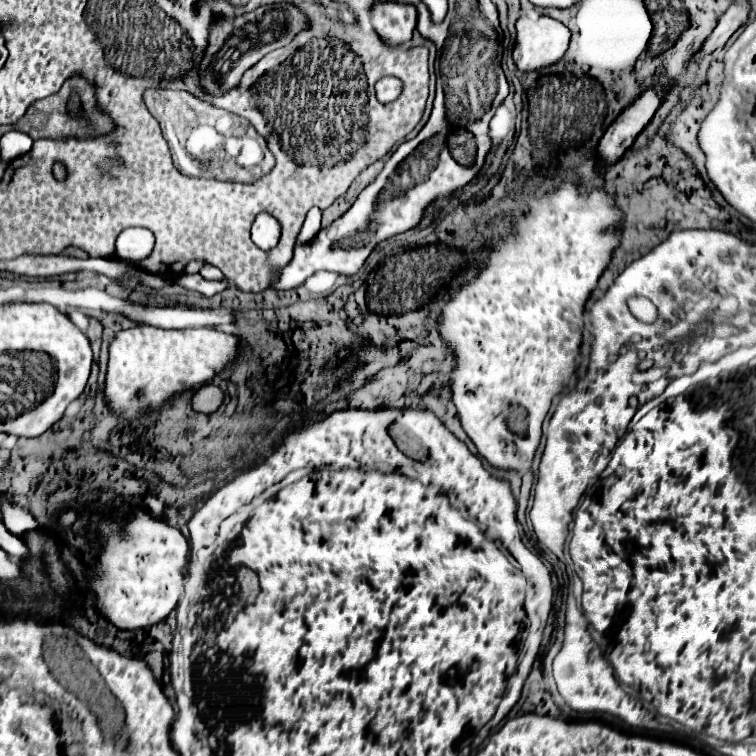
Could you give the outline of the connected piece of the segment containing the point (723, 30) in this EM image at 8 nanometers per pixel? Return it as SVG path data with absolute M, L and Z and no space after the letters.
M734 2L724 16L720 18L718 26L714 28L714 32L710 34L710 38L704 42L704 48L698 52L698 58L702 58L704 54L710 54L714 50L718 50L720 46L724 46L724 42L742 26L746 24L750 14L750 4L748 2Z

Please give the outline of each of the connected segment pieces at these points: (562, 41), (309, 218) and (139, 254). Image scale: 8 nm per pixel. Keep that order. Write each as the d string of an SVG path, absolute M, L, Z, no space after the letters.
M542 16L540 20L530 20L530 18L520 18L516 22L516 46L514 46L514 64L520 72L542 72L558 62L564 60L566 50L568 50L568 40L570 40L570 30L548 16Z
M312 208L312 210L306 214L306 220L304 220L302 228L300 228L300 234L298 234L294 246L304 246L304 244L308 244L308 242L320 232L320 216L322 216L322 212L320 212L318 208Z
M126 228L122 232L122 238L116 240L114 256L116 260L128 262L136 266L144 258L148 258L154 250L154 234L146 228Z

